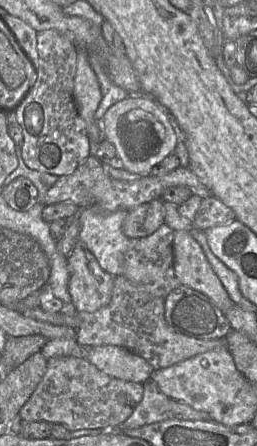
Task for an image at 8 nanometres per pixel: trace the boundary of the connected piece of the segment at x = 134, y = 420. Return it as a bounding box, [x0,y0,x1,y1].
[120,378,172,430]

